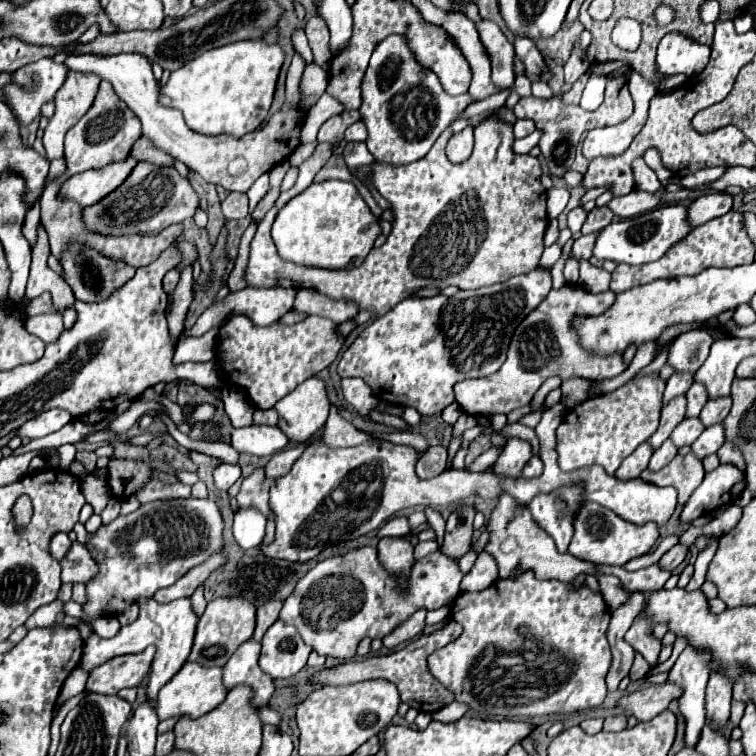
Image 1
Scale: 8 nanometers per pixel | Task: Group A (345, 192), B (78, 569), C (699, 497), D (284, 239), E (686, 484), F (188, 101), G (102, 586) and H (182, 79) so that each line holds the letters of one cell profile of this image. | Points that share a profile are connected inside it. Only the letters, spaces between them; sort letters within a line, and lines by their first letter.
A D
B
C
E
F H
G

